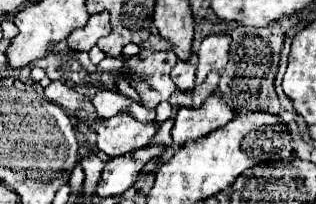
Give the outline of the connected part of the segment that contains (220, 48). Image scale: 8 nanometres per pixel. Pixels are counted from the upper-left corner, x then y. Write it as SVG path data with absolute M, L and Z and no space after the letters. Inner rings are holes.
M216 33L216 35L204 37L198 49L196 83L204 81L212 69L218 69L218 71L224 69L224 65L228 63L228 45L230 45L228 33Z

